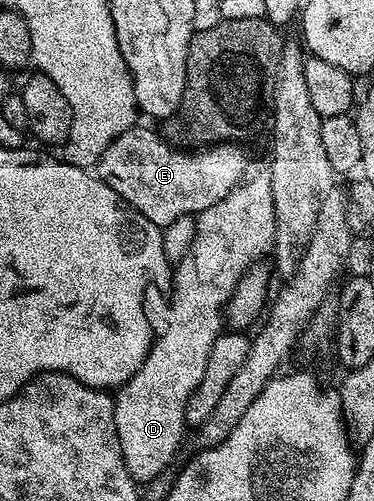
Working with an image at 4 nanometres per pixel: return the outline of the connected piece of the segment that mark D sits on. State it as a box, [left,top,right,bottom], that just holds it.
[114,172,276,484]

